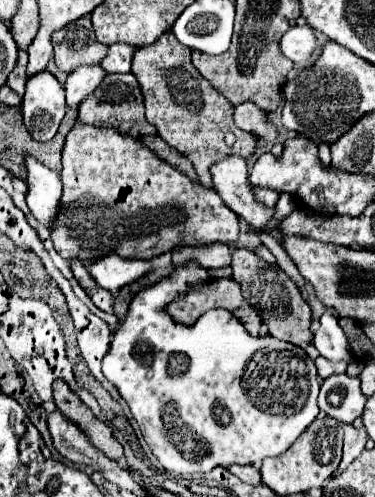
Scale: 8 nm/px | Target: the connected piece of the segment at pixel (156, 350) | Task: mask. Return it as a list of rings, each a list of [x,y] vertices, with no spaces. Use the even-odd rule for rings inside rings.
[[[189,262],[181,268],[175,266],[171,278],[141,290],[133,298],[127,318],[119,330],[115,330],[113,344],[103,358],[103,374],[129,404],[151,452],[167,470],[177,474],[205,474],[215,466],[253,464],[267,456],[279,456],[319,414],[317,368],[299,346],[269,336],[253,338],[227,310],[209,310],[191,328],[171,320],[165,306],[177,298],[177,294],[185,294],[191,286],[207,278],[205,268],[197,262]]]

